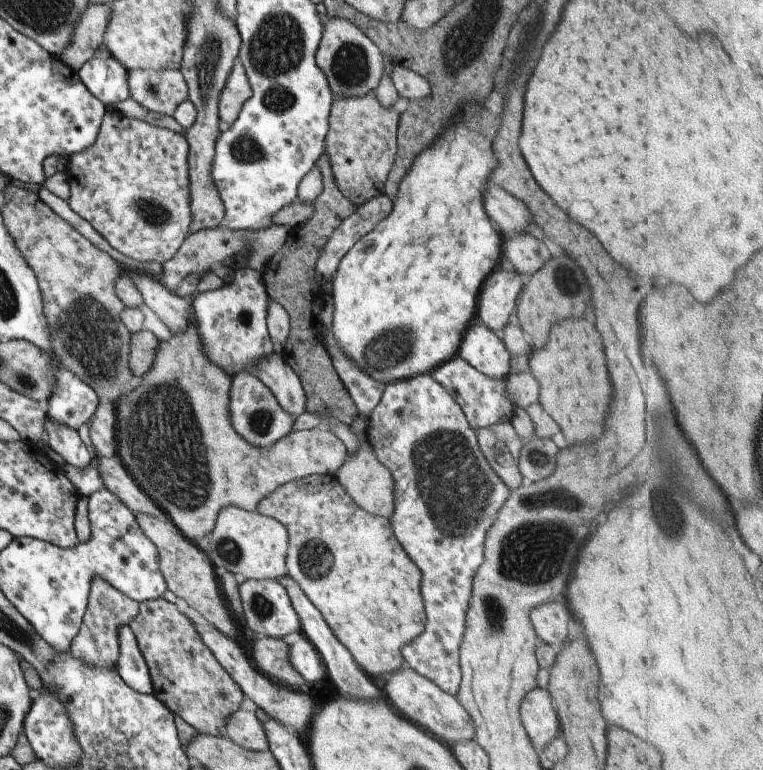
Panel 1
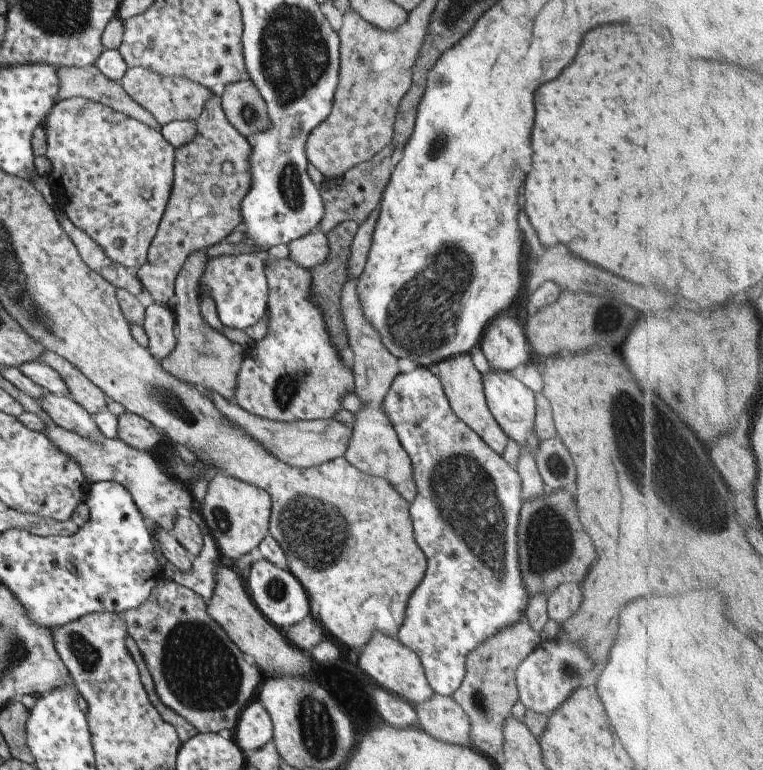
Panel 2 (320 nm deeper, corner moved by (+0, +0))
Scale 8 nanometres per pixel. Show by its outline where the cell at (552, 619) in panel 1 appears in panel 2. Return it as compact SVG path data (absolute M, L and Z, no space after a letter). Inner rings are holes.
M575 582L558 584L546 599L546 613L561 624L579 607L582 601L581 585Z

